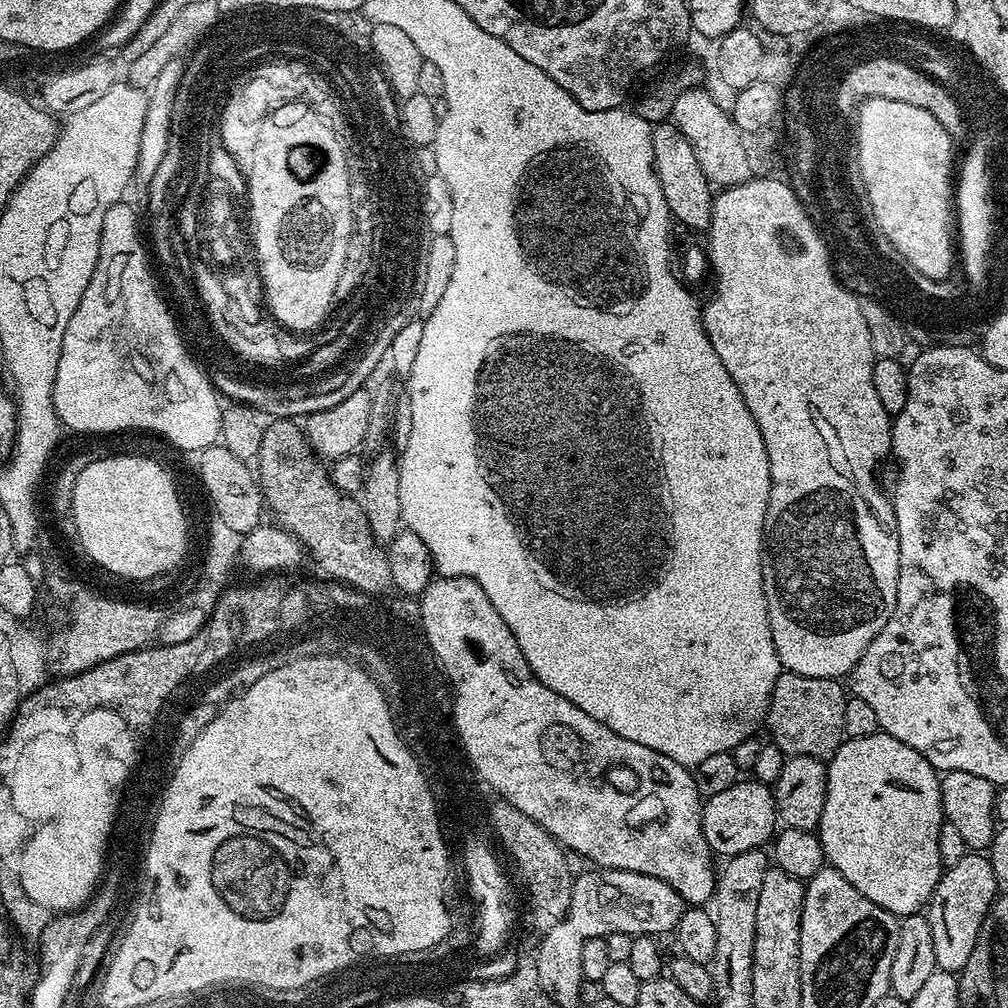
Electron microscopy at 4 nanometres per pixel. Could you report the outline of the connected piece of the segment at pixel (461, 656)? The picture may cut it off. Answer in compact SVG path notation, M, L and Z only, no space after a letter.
M446 576L433 579L427 590L419 597L418 603L420 603L420 624L424 627L423 639L431 648L432 655L438 662L442 662L442 666L446 666L450 675L456 679L456 693L459 695L456 710L458 730L464 732L464 744L470 746L472 751L475 775L481 776L497 792L496 796L501 801L517 807L522 814L526 814L527 818L538 822L539 826L544 827L567 851L577 852L586 861L602 868L617 868L658 878L671 886L683 898L685 905L707 905L716 892L717 873L714 868L712 872L714 853L712 847L706 842L702 830L700 817L702 797L696 785L695 775L678 762L674 762L674 758L666 758L666 754L658 754L658 750L650 750L650 746L642 746L638 742L630 742L630 738L622 738L622 734L614 734L610 726L598 722L598 718L590 718L590 714L586 714L586 710L578 710L574 702L566 702L562 694L554 694L550 686L546 686L532 673L510 626L506 626L502 614L494 610L490 598L486 598L482 586L478 586L476 580L471 580L469 576Z

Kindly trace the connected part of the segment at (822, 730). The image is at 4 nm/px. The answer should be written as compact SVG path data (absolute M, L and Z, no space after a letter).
M787 670L781 671L779 678L774 682L772 697L768 703L768 714L766 717L766 732L770 735L771 743L777 744L789 756L813 756L819 760L831 758L838 751L846 737L844 735L844 723L842 718L846 711L846 688L839 679L810 678L806 674L794 674Z

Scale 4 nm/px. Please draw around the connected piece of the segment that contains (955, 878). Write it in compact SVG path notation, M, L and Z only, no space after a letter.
M966 852L949 869L941 873L938 886L927 906L926 915L933 935L934 956L939 971L959 973L974 950L978 930L995 900L1000 883L991 859L978 852Z

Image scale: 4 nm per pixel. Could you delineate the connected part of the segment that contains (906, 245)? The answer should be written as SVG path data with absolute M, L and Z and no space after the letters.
M874 98L865 100L863 103L864 116L858 117L858 162L860 169L865 173L866 194L872 196L874 218L879 219L882 234L889 239L898 253L902 254L915 270L918 270L919 274L932 280L948 280L952 272L952 250L954 254L954 183L948 179L948 175L954 171L952 138L943 124L938 122L938 118L934 118L934 114L926 110L918 110L918 106L910 106L906 102L894 102L890 98Z

